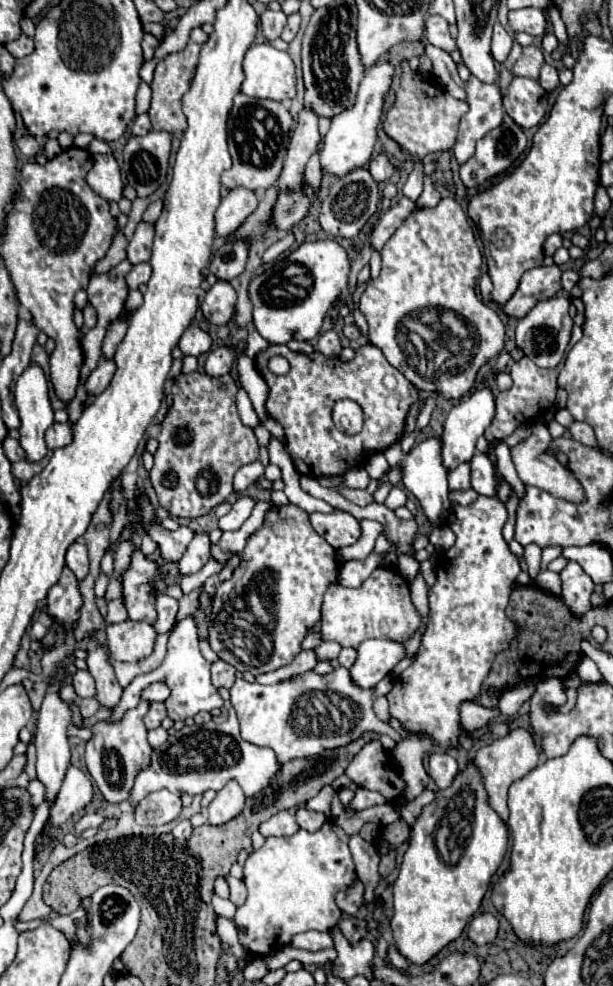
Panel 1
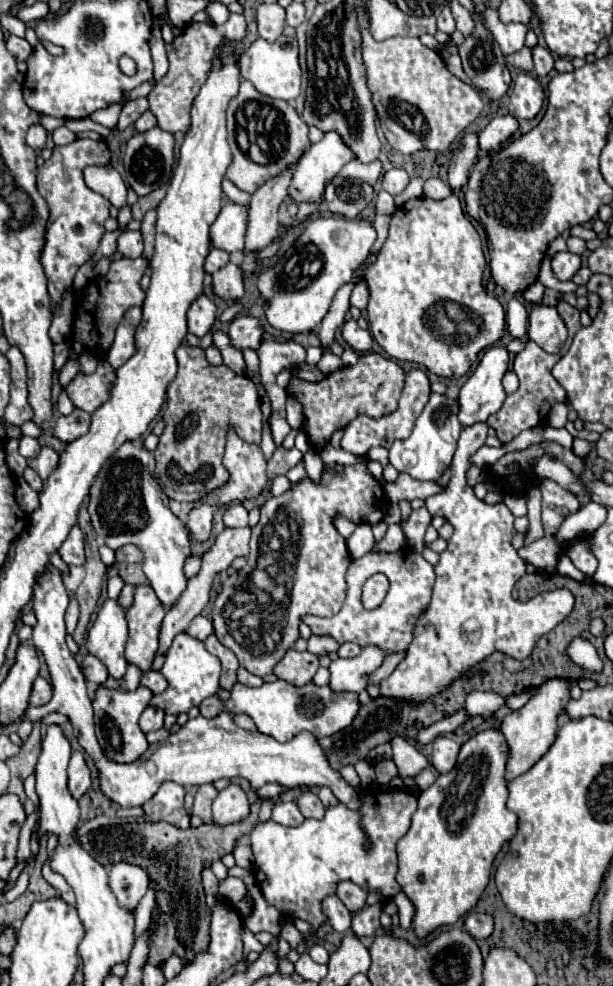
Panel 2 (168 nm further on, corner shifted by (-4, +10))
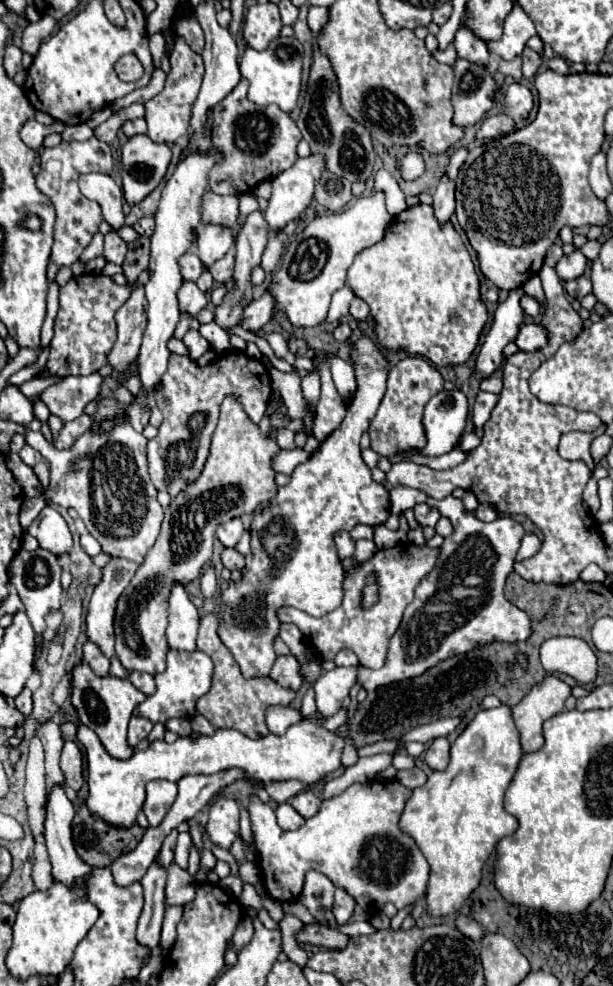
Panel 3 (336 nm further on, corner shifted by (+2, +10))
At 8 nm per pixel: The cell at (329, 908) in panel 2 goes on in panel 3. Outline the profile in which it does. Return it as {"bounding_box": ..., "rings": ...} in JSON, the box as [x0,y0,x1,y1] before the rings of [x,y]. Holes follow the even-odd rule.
{"bounding_box":[299,872,337,926],"rings":[[[307,872],[299,900],[311,912],[313,918],[337,926],[337,922],[333,920],[333,894],[335,894],[335,886],[327,876],[319,872]]]}

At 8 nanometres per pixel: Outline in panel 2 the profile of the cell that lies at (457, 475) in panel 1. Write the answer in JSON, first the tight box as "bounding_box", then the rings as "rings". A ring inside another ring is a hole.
{"bounding_box":[379,422,573,700],"rings":[[[487,422],[463,428],[451,462],[453,474],[447,490],[425,498],[425,508],[433,516],[445,516],[455,532],[435,566],[437,582],[433,586],[433,598],[415,622],[413,642],[407,648],[405,660],[379,684],[383,696],[415,696],[415,700],[423,700],[423,696],[439,692],[443,684],[451,684],[455,676],[463,676],[471,664],[481,662],[495,650],[523,660],[531,654],[537,640],[573,610],[569,590],[561,590],[561,602],[557,606],[525,606],[511,596],[515,582],[527,572],[525,562],[511,546],[515,518],[505,504],[489,506],[465,484],[465,472],[471,466],[469,458],[485,444],[487,430]]]}

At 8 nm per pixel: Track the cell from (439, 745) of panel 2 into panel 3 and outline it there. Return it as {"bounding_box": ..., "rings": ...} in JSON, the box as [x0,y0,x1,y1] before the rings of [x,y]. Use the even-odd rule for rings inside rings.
{"bounding_box":[425,738,449,770],"rings":[[[435,738],[425,752],[425,762],[433,770],[445,770],[449,764],[449,742],[447,738]]]}

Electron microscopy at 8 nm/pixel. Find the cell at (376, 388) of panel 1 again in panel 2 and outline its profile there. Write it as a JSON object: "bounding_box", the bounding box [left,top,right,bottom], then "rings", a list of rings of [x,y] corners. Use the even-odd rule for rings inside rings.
{"bounding_box":[287,352,405,450],"rings":[[[367,352],[359,358],[355,366],[341,368],[321,382],[305,382],[299,378],[293,378],[287,390],[299,398],[303,404],[303,414],[305,414],[305,432],[309,436],[309,442],[315,450],[321,450],[331,434],[337,428],[347,426],[351,420],[355,420],[359,414],[365,412],[365,416],[379,418],[385,414],[391,414],[397,408],[399,402],[399,392],[403,390],[403,380],[405,372],[401,366],[397,366],[393,360]],[[365,404],[365,406],[363,406]],[[363,406],[363,408],[361,408]]]}

